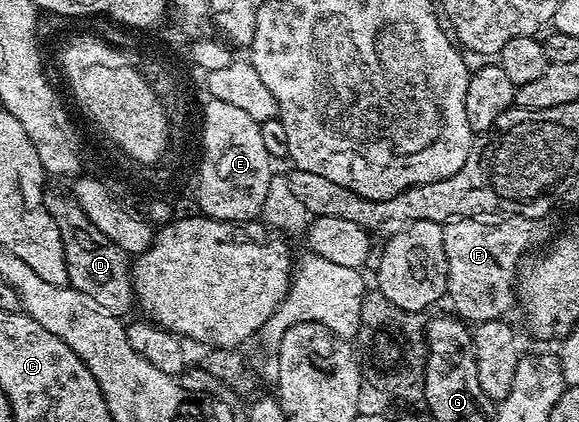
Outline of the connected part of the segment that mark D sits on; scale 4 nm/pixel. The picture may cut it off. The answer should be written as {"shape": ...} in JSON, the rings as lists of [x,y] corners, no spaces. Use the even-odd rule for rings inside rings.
{"shape":[[[47,183],[42,189],[42,201],[44,210],[52,214],[52,222],[56,222],[56,230],[60,230],[60,238],[64,242],[69,285],[88,294],[88,298],[93,298],[114,316],[126,318],[130,307],[133,309],[136,304],[131,257],[92,224],[88,214],[84,214],[84,210],[80,208],[80,202],[74,197],[73,191],[62,184],[65,183]]]}

